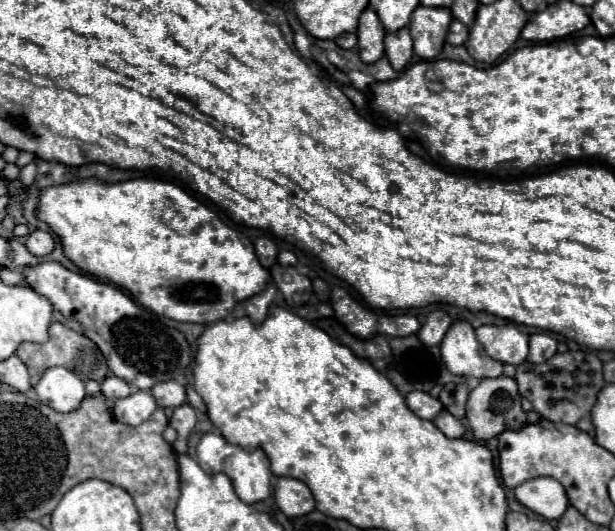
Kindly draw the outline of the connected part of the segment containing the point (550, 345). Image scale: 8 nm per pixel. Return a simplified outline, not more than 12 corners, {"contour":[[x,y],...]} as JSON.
{"contour":[[548,334],[530,336],[528,362],[542,364],[556,354]]}

